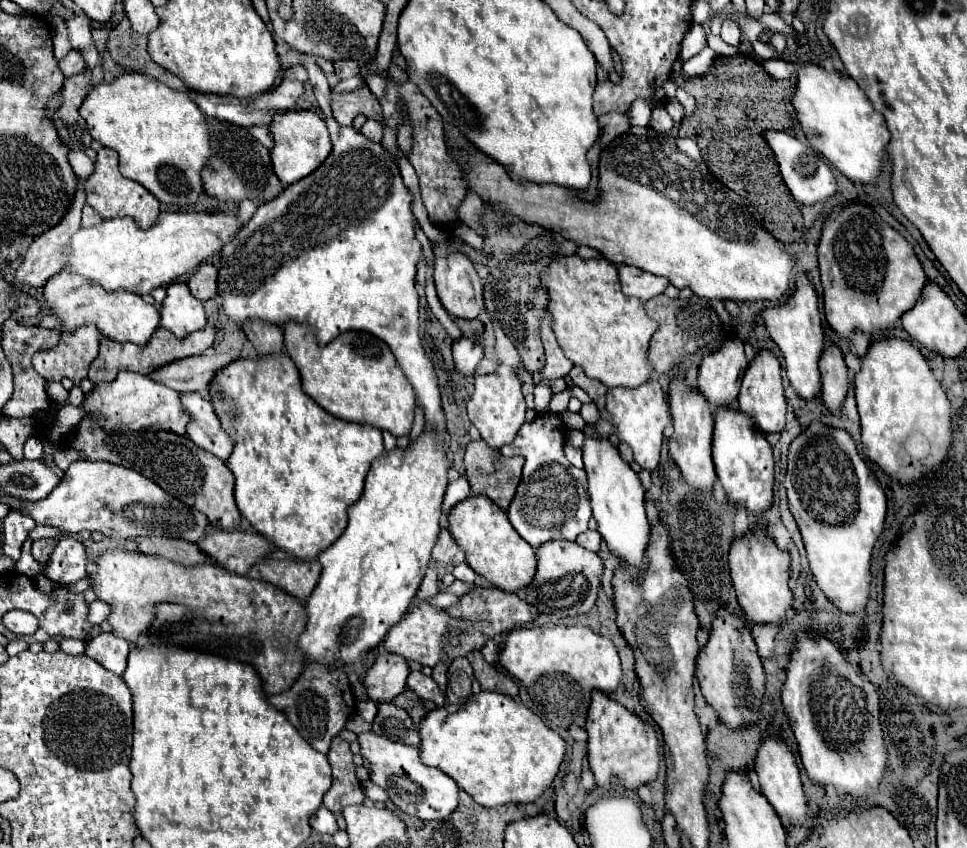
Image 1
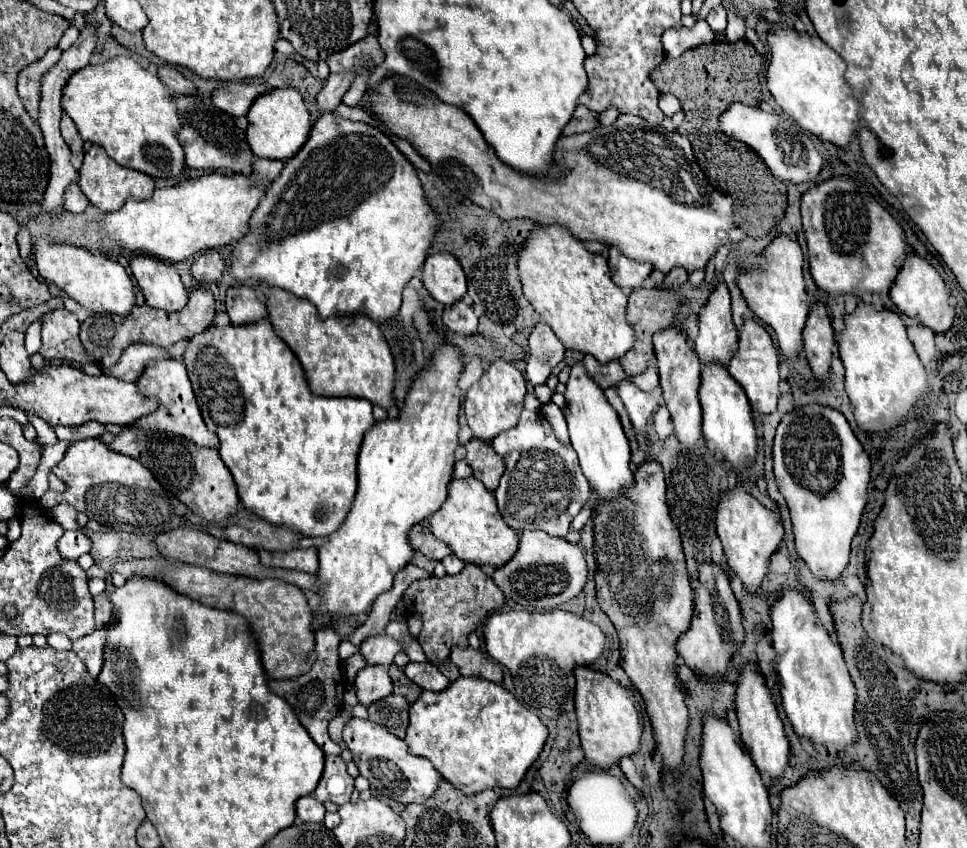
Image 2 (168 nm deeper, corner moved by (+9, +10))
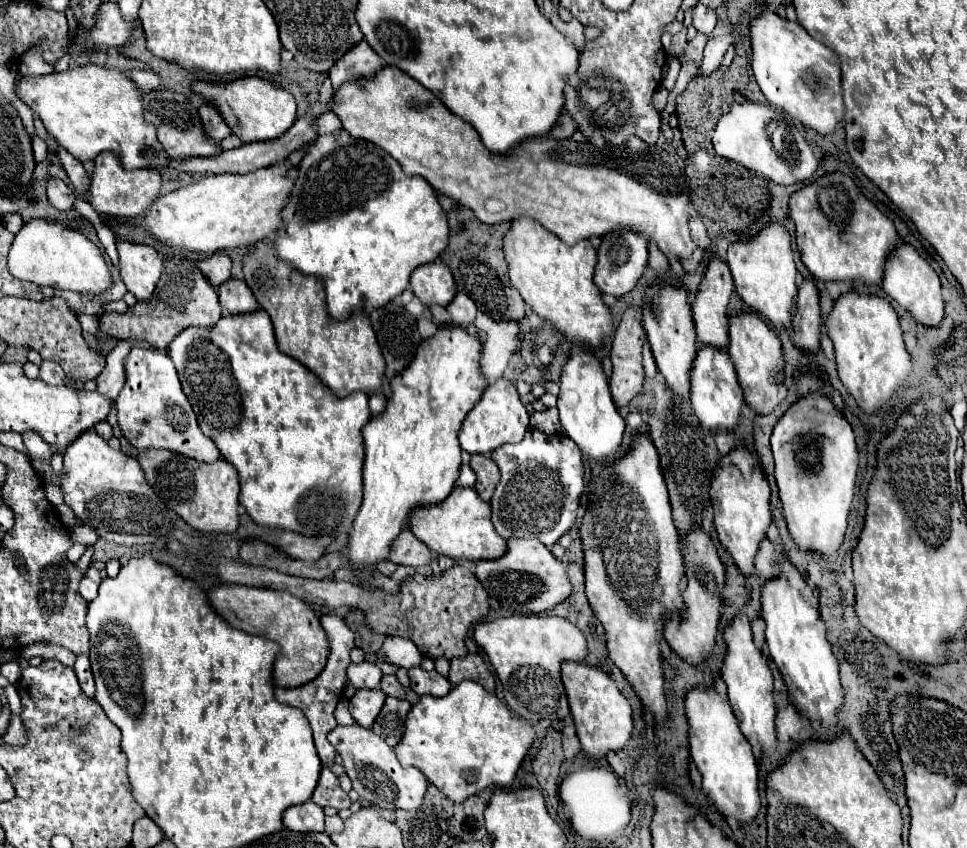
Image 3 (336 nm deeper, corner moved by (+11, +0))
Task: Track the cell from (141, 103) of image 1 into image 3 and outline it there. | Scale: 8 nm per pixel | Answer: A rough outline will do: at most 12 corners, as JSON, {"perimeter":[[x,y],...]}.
{"perimeter":[[85,64],[21,78],[21,100],[81,162],[125,170],[169,156],[141,90]]}

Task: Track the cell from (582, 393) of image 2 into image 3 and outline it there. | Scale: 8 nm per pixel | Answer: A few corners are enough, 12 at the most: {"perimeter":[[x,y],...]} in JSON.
{"perimeter":[[573,346],[557,400],[585,460],[615,458],[625,422],[601,362]]}

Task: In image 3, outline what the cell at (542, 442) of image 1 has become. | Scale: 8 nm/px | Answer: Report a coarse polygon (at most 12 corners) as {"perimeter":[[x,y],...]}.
{"perimeter":[[527,430],[493,450],[499,536],[547,548],[575,524],[581,452]]}

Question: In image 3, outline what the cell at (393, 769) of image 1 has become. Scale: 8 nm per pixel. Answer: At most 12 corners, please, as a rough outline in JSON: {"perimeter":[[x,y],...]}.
{"perimeter":[[359,724],[329,742],[353,790],[389,810],[417,810],[427,778]]}

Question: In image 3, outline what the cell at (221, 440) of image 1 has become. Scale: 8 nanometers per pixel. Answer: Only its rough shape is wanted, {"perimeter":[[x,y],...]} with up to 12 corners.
{"perimeter":[[133,348],[115,400],[123,436],[199,462],[199,430],[171,358]]}

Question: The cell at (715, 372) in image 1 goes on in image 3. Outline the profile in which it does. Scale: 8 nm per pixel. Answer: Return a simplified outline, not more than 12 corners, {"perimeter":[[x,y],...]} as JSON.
{"perimeter":[[709,260],[693,302],[699,346],[725,350],[733,278]]}

